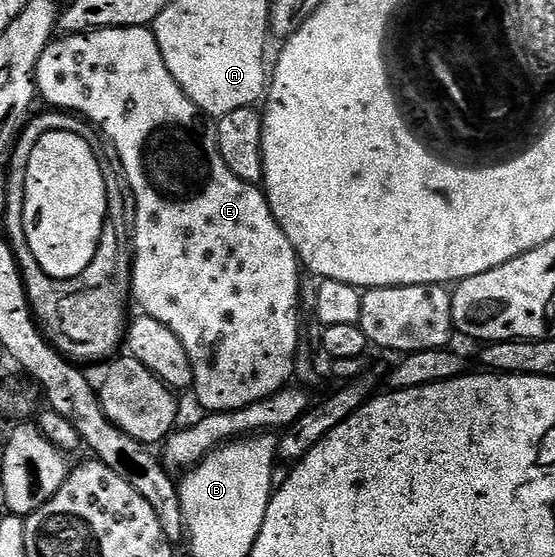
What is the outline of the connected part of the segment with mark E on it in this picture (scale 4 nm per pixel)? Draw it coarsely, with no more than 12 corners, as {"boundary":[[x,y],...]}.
{"boundary":[[155,30],[36,89],[136,198],[132,294],[208,413],[289,386],[302,264]]}

